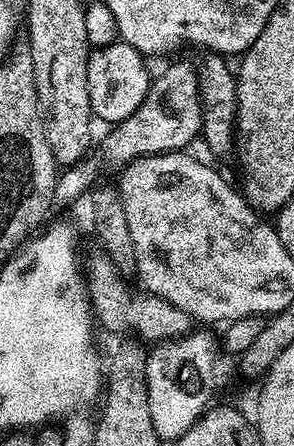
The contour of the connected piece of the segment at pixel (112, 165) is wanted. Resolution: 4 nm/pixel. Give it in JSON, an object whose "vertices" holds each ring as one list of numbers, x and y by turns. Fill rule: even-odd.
{"vertices":[[182,61,170,64,157,78,149,82,146,99,134,115,117,122,98,150,103,166,121,172,131,161,154,154,179,152,203,132,203,101,200,99,199,74]]}

